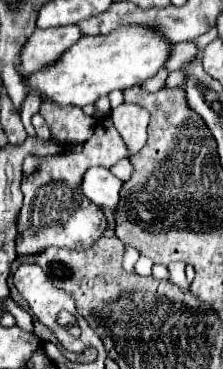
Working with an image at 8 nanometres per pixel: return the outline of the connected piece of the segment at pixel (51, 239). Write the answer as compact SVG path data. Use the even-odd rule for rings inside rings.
M100 120L92 138L84 144L82 152L78 154L62 152L42 156L36 172L26 174L22 178L24 204L22 204L22 218L18 216L18 232L20 232L16 240L18 254L36 254L50 246L74 250L90 248L104 234L106 220L102 210L86 200L82 192L82 176L90 166L110 168L122 158L130 158L130 152L122 142L118 130L106 120Z

